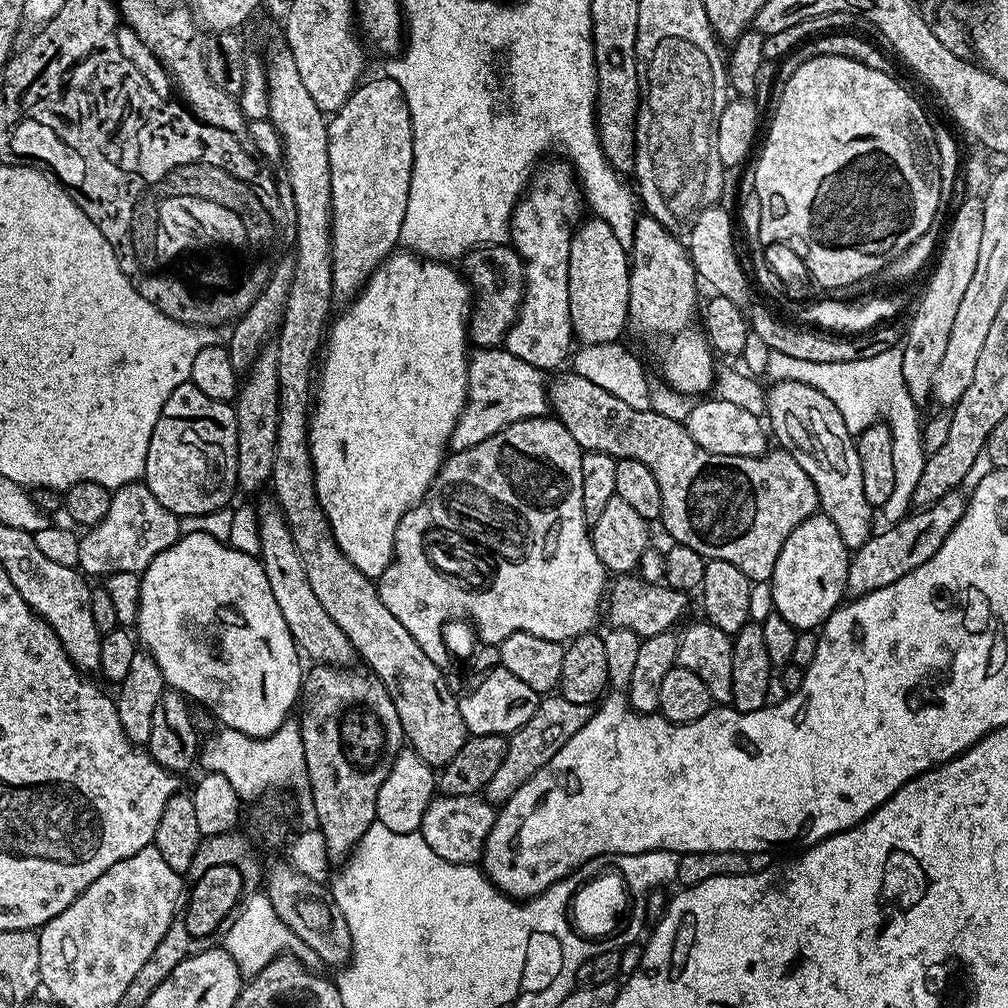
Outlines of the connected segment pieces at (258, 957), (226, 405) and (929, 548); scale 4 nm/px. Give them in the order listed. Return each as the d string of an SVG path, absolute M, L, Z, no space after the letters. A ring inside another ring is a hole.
M268 895L250 896L243 901L242 907L235 913L232 924L222 937L222 947L228 951L230 958L234 958L241 977L257 976L262 970L266 970L266 966L270 966L274 957L287 952L294 954L296 959L308 968L315 969L318 959L314 950L310 950L310 946L302 944L299 938L288 929L286 922L282 922L282 918L278 918Z
M191 382L178 386L170 398L166 398L166 406L162 406L162 414L150 434L150 446L146 450L146 466L142 483L148 487L178 517L206 515L229 507L228 499L232 491L237 491L236 463L238 462L238 430L236 429L236 410L229 401L215 400L202 394Z
M963 491L942 494L938 502L917 507L902 519L884 526L888 528L882 529L880 533L877 531L872 534L862 547L851 553L846 574L847 595L855 598L870 594L874 590L882 590L882 586L890 586L890 582L898 582L898 578L922 566L922 562L938 554L942 542L946 542L946 534L954 530L967 505Z

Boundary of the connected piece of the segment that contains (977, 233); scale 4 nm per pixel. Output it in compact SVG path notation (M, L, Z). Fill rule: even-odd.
M969 198L956 212L951 213L952 225L946 228L946 235L938 252L940 261L928 280L928 289L925 290L924 297L912 316L912 325L909 326L908 332L906 328L906 343L902 348L902 378L906 378L910 398L914 398L917 406L924 406L932 396L934 376L938 374L938 364L942 362L942 354L946 351L946 342L950 339L950 329L954 327L954 317L958 315L962 294L966 294L966 286L974 274L974 266L978 266L983 217L984 202L980 198Z

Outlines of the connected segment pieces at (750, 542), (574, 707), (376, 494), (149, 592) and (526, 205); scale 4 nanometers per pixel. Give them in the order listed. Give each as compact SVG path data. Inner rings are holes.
M571 370L564 371L556 374L561 374L561 376L556 376L553 380L551 377L548 384L548 402L555 419L563 422L566 430L570 430L574 442L578 442L578 446L584 452L601 452L615 456L617 460L633 460L634 462L642 462L642 466L650 466L650 474L654 474L654 478L658 481L658 490L662 490L662 525L664 524L665 530L673 536L671 539L675 543L690 546L690 550L703 556L705 561L725 560L731 562L732 565L738 566L738 570L742 570L742 574L746 574L748 579L753 582L771 581L774 574L774 562L778 562L778 554L782 550L786 538L790 538L790 530L794 530L794 526L798 526L806 518L817 515L818 512L815 486L810 480L809 474L806 474L806 471L798 466L798 462L783 450L769 450L761 457L710 454L710 450L702 450L702 446L698 446L698 442L694 442L694 438L681 421L666 418L651 410L634 410L634 406L626 406L626 402L622 402L622 398L614 398L614 394L610 394L610 390L602 390L602 386L590 382L590 378L582 378L582 374Z
M559 694L545 695L537 703L530 722L526 722L526 726L522 726L508 737L506 758L502 758L502 766L498 766L494 778L486 782L482 793L484 799L493 806L502 806L507 800L514 798L514 794L522 785L535 772L542 770L542 766L546 766L546 762L550 762L550 758L554 758L554 754L558 754L558 750L566 746L568 739L578 734L578 730L582 730L582 726L592 714L593 709L589 705L575 704Z
M407 250L397 251L388 257L373 272L367 284L360 289L352 304L340 317L331 321L326 332L326 347L322 352L322 363L318 368L318 379L314 384L314 403L310 408L308 421L308 445L312 455L312 469L316 472L316 493L320 505L332 527L332 536L338 542L342 554L370 578L378 578L390 566L394 554L394 534L398 522L412 509L419 500L424 499L433 478L438 474L441 464L446 459L450 448L452 431L456 419L462 414L468 402L468 362L470 359L470 341L468 338L468 317L474 297L468 281L451 263L439 260L426 260Z
M185 532L180 539L174 541L140 577L141 594L138 602L137 618L134 625L135 635L139 643L158 662L158 670L162 670L162 678L169 689L181 692L189 701L197 700L200 706L211 712L217 721L221 720L224 728L233 728L247 736L269 736L283 726L289 719L292 707L297 707L302 696L302 668L300 672L301 653L296 647L294 638L286 626L286 618L282 618L282 610L278 610L278 602L274 602L274 593L270 590L270 582L266 582L266 570L259 559L250 553L234 549L229 543L216 540L208 533Z
M563 159L551 160L541 163L535 169L524 195L520 197L519 204L512 211L510 244L524 260L524 300L520 304L520 313L512 323L512 328L503 343L503 347L507 348L510 354L514 354L514 358L522 358L522 362L530 362L530 366L541 370L556 367L559 369L561 367L559 364L564 359L564 363L569 359L570 349L574 344L568 293L568 259L573 229L567 228L564 224L570 223L571 220L579 221L580 204L582 208L582 189L571 163Z

